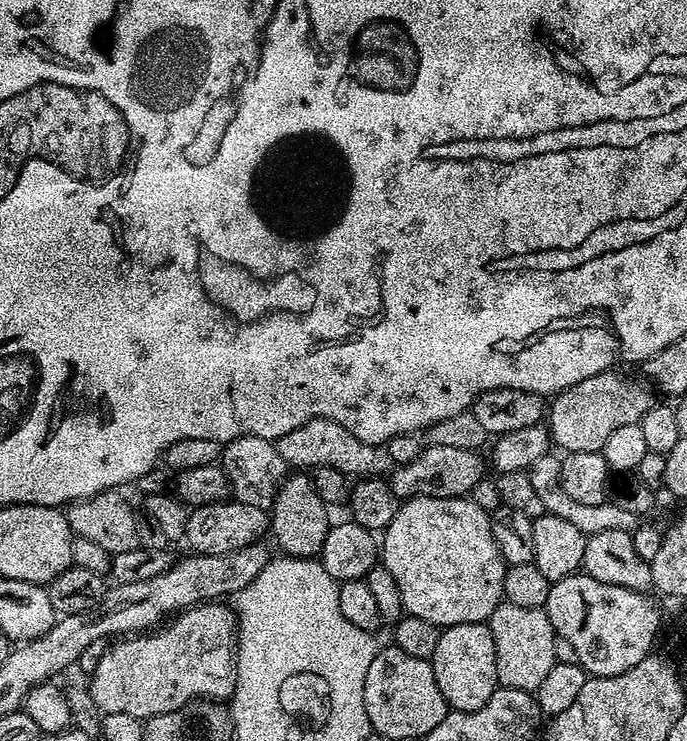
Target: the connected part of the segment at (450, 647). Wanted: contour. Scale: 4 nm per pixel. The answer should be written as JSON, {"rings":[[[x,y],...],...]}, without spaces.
{"rings":[[[487,623],[455,624],[443,629],[430,663],[438,690],[442,690],[442,698],[449,709],[473,712],[486,706],[497,690],[498,662],[494,654],[494,634]]]}

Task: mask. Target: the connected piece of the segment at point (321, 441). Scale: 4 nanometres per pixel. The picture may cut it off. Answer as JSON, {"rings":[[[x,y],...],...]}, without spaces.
{"rings":[[[314,418],[290,430],[290,434],[282,434],[274,443],[278,454],[282,454],[285,465],[292,470],[334,466],[334,470],[342,470],[346,477],[364,478],[376,464],[377,449],[373,445],[362,442],[362,438],[354,438],[346,426],[338,426],[338,422],[330,422],[326,418]]]}

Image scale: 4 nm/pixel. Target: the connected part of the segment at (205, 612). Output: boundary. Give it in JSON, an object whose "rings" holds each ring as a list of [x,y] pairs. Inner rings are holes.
{"rings":[[[224,602],[196,604],[173,615],[161,632],[152,630],[147,634],[117,639],[90,674],[94,702],[101,712],[130,714],[147,722],[151,716],[170,714],[170,710],[178,710],[193,700],[231,701],[236,689],[236,613],[226,605]]]}

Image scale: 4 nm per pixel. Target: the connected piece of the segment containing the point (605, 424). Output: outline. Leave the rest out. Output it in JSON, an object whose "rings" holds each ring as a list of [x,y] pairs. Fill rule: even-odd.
{"rings":[[[609,370],[582,378],[566,390],[551,397],[546,412],[546,427],[553,445],[561,453],[566,452],[603,452],[606,438],[621,426],[639,424],[641,418],[654,403],[654,389],[647,379],[635,380],[623,376],[623,371]]]}

